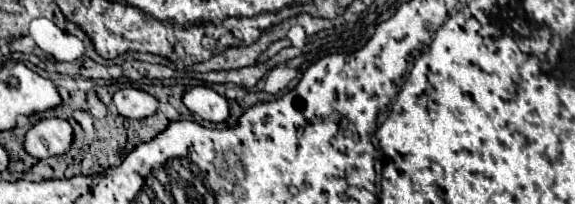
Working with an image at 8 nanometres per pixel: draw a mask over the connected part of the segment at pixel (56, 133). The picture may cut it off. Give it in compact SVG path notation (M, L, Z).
M44 119L38 121L26 133L26 151L36 159L48 159L64 155L74 141L74 129L64 119Z

